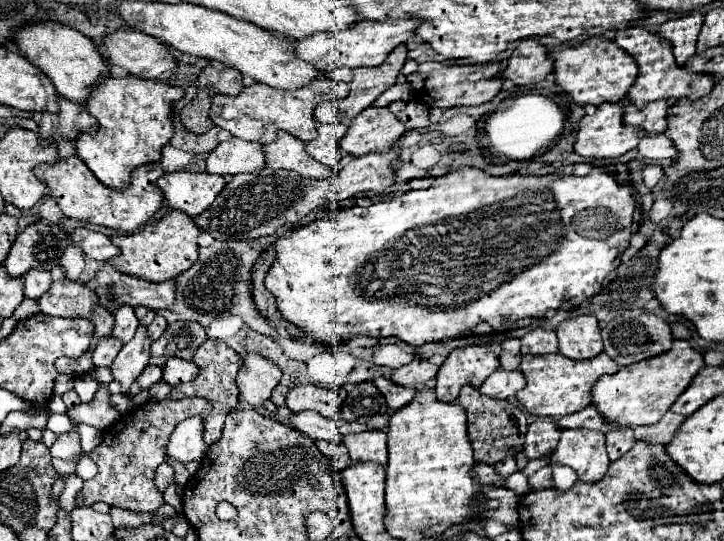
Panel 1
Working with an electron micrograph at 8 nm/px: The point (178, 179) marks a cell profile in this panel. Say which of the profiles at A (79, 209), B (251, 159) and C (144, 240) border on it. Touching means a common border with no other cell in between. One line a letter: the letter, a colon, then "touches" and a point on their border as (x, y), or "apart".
A: touches (159, 188)
B: touches (215, 174)
C: touches (183, 213)

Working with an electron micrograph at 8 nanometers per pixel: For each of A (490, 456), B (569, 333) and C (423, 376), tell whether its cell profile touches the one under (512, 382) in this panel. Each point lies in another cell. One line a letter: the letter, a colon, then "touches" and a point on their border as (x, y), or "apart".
A: touches (490, 397)
B: apart
C: apart

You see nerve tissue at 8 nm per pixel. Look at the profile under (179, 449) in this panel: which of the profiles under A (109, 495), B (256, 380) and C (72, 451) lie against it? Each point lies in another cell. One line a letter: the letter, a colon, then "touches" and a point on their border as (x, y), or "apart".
A: touches (175, 428)
B: apart
C: apart

